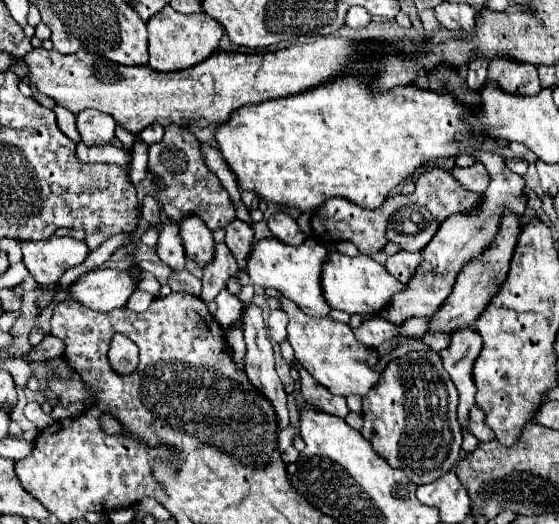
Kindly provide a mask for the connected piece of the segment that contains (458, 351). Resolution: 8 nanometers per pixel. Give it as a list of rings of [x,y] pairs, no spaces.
[[[463,328],[451,334],[451,342],[445,350],[441,350],[443,366],[449,372],[453,384],[459,390],[459,422],[463,426],[463,450],[469,454],[477,448],[477,438],[465,432],[465,420],[469,416],[469,408],[475,404],[475,382],[473,382],[473,364],[483,348],[483,340],[475,330]]]

